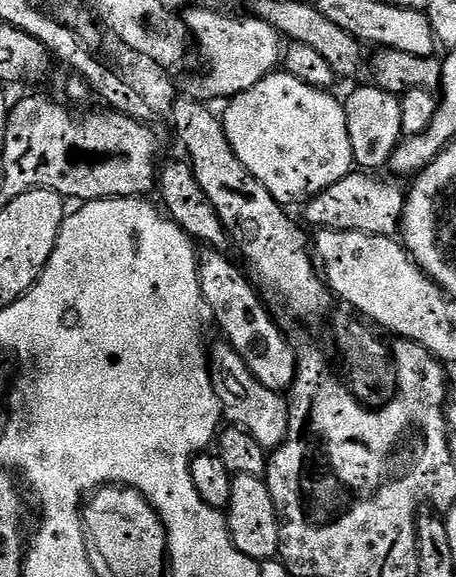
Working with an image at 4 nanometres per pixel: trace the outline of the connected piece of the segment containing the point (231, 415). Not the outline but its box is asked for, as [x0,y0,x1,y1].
[208,341,290,449]

